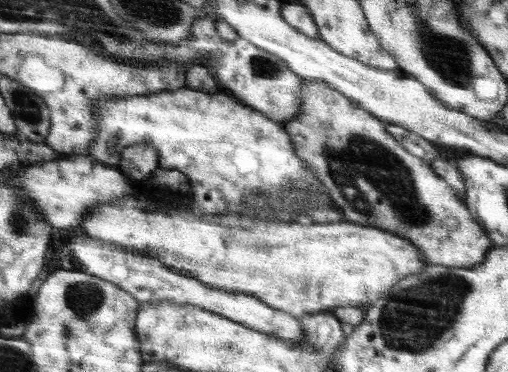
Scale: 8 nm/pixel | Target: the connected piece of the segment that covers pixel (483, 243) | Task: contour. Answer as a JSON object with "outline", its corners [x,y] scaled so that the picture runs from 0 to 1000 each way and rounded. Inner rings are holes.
{"outline":[[[600,212],[593,231],[594,306],[571,328],[553,328],[555,341],[575,363],[583,384],[583,411],[608,446],[608,457],[630,476],[661,559],[675,567],[689,597],[713,608],[736,608],[748,618],[768,618],[776,629],[803,640],[821,672],[839,688],[841,712],[870,712],[884,720],[921,720],[945,712],[967,677],[969,651],[953,629],[951,608],[929,597],[925,570],[894,503],[856,462],[844,438],[823,417],[807,414],[766,358],[760,331],[713,296],[685,261],[632,220]]]}

